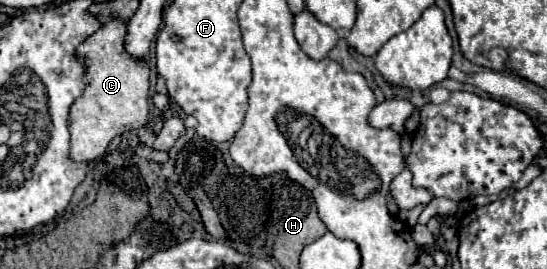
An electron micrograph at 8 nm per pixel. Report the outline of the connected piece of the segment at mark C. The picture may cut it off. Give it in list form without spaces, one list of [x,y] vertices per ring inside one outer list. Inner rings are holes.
[[[113,18],[93,36],[81,42],[75,50],[77,60],[85,68],[83,94],[71,104],[69,132],[71,148],[69,158],[73,162],[91,162],[101,158],[109,142],[123,132],[141,128],[149,114],[149,66],[145,60],[131,58],[123,48],[127,34],[125,22]]]

